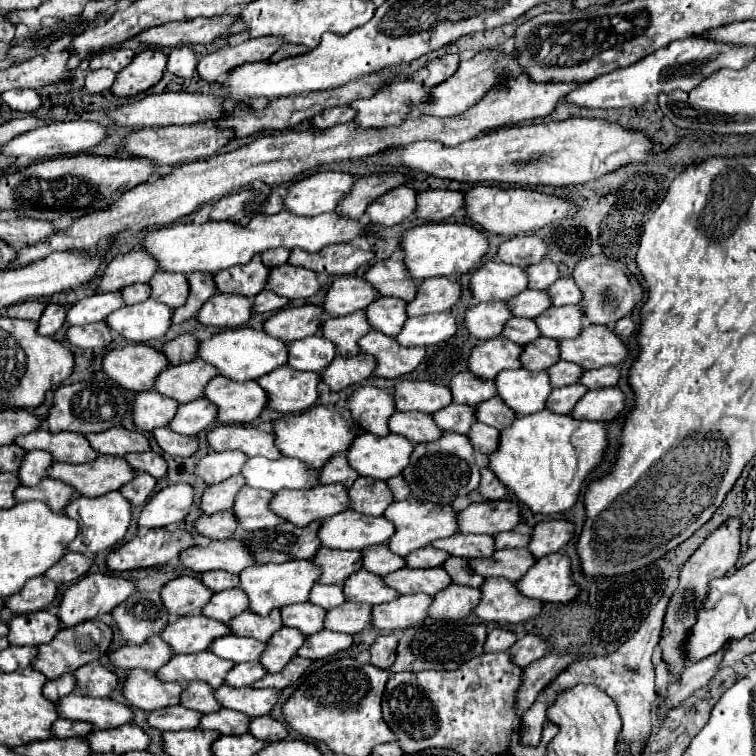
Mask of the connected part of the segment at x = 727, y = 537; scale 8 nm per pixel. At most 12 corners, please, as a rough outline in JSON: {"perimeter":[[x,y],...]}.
{"perimeter":[[726,519],[686,561],[666,611],[664,661],[682,669],[678,643],[708,581],[740,555],[742,519]]}

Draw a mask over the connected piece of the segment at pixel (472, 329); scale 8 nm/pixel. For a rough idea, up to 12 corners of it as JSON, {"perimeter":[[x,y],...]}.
{"perimeter":[[476,303],[464,313],[470,337],[494,339],[510,311],[506,303]]}

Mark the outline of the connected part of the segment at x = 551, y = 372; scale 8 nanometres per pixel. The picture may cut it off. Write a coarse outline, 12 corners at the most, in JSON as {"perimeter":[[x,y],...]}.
{"perimeter":[[558,361],[546,369],[552,387],[578,381],[582,367]]}

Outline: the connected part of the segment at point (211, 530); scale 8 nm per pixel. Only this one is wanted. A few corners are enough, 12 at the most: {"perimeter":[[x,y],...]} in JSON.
{"perimeter":[[232,511],[202,515],[196,533],[210,539],[232,537],[238,521]]}

